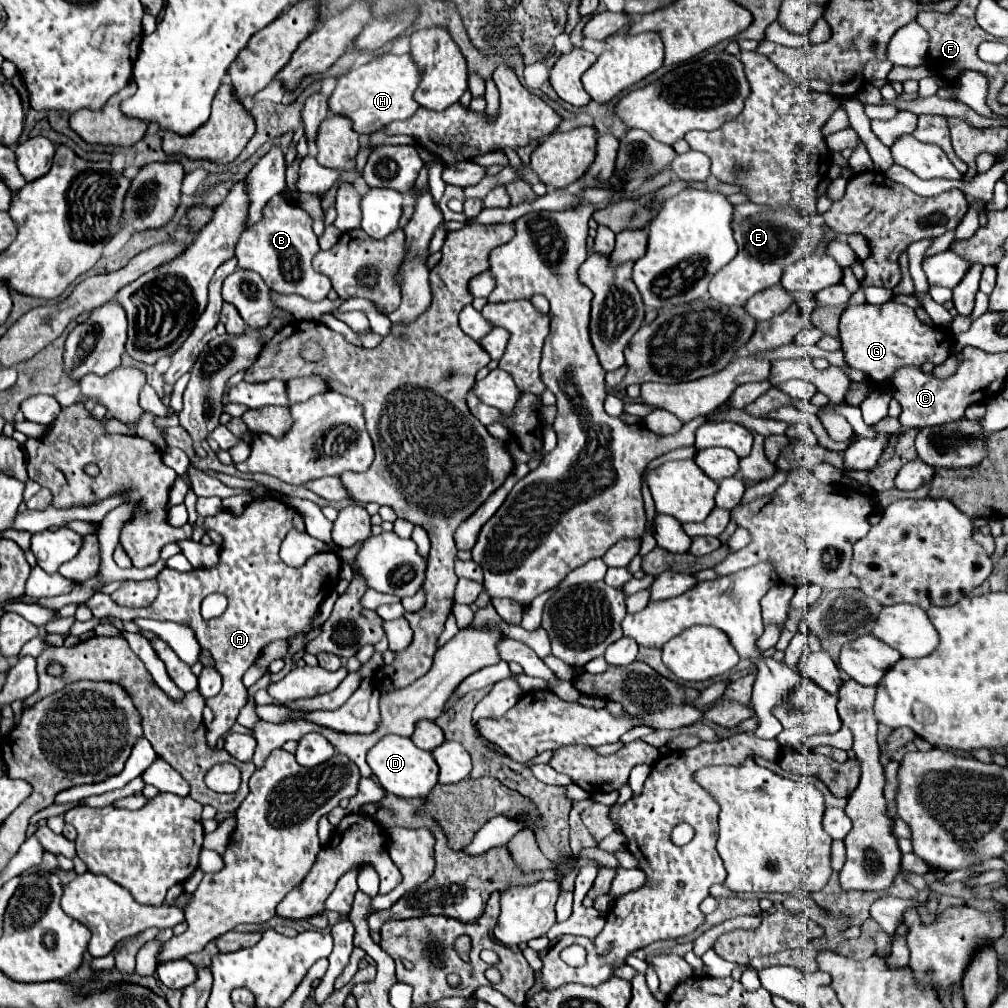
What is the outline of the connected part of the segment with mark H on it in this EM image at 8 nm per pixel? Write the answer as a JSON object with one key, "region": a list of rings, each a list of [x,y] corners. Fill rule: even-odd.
{"region":[[[384,54],[378,60],[350,70],[346,76],[338,78],[338,84],[328,100],[328,110],[332,114],[340,114],[352,120],[352,128],[358,134],[374,134],[382,128],[386,128],[394,120],[406,120],[410,118],[420,106],[412,98],[416,86],[418,86],[420,74],[416,70],[416,64],[412,62],[410,54],[394,56]]]}

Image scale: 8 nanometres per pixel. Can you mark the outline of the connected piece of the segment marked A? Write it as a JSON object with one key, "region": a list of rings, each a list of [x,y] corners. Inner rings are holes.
{"region":[[[258,498],[248,504],[240,516],[228,510],[216,516],[208,516],[202,524],[204,530],[214,530],[224,538],[220,562],[214,568],[196,568],[190,572],[178,572],[172,568],[162,570],[158,576],[160,594],[148,608],[118,606],[108,594],[102,592],[96,592],[90,600],[86,600],[86,606],[98,620],[106,616],[114,616],[118,620],[154,618],[180,622],[196,630],[200,644],[210,648],[214,668],[222,676],[220,693],[206,700],[206,705],[214,715],[212,723],[206,726],[206,739],[211,747],[215,747],[218,740],[232,728],[242,706],[248,702],[248,690],[242,684],[246,670],[256,662],[260,652],[270,642],[308,632],[310,620],[314,618],[320,602],[338,582],[340,558],[334,552],[320,552],[300,568],[290,568],[280,560],[280,544],[284,536],[294,528],[294,520],[296,530],[302,532],[302,516],[276,498]],[[212,592],[222,592],[228,598],[228,608],[222,616],[204,622],[200,616],[200,604]]]}

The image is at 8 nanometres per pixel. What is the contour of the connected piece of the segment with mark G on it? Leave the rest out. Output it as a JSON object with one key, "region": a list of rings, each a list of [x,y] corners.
{"region":[[[894,300],[882,306],[848,306],[840,318],[840,342],[846,364],[866,372],[872,382],[884,388],[890,386],[896,366],[922,366],[928,360],[932,360],[932,364],[942,364],[952,350],[950,332],[920,322],[910,306]]]}

